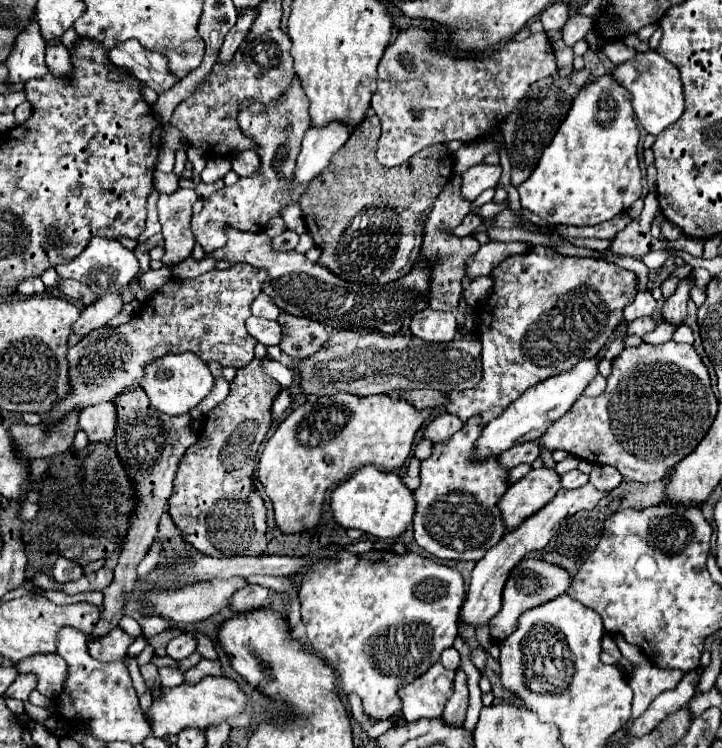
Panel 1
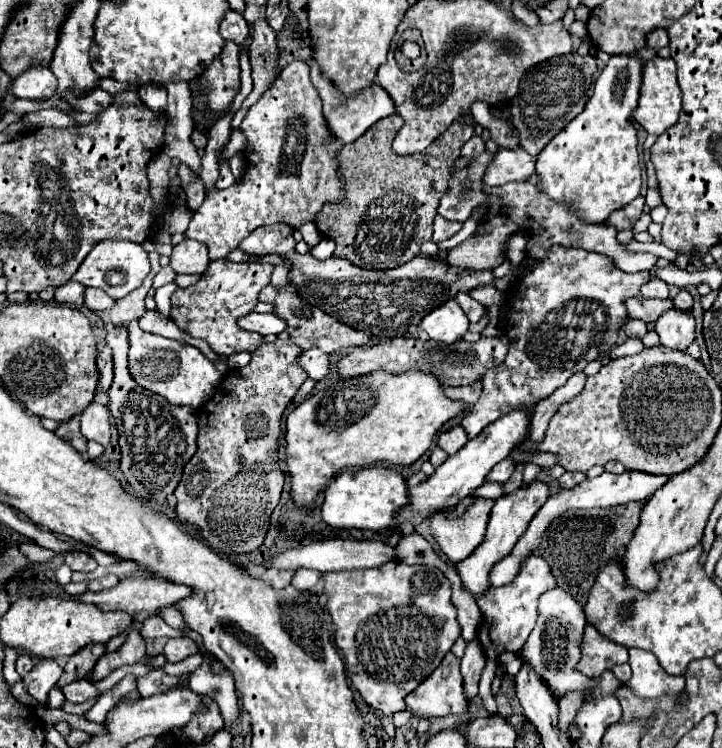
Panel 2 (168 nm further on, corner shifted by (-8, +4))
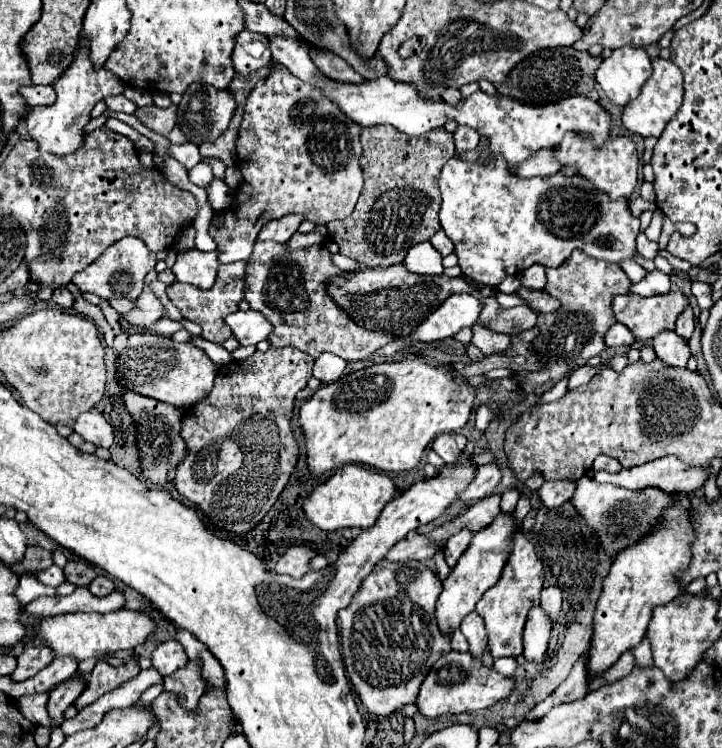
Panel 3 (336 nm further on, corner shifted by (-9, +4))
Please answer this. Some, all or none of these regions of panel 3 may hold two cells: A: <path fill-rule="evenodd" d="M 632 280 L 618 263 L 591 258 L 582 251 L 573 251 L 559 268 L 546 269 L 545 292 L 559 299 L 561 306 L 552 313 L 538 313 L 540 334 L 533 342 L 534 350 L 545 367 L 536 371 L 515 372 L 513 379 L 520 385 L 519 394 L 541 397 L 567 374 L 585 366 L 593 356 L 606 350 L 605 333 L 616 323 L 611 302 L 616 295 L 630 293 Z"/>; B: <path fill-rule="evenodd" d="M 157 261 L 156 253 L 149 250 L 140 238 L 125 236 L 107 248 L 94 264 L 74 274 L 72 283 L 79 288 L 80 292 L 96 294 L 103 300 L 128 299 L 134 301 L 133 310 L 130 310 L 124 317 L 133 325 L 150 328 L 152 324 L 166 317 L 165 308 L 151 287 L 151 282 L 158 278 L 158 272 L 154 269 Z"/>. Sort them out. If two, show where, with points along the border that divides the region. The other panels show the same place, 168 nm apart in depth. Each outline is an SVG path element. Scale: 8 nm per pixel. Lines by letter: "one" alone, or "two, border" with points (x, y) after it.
A: one
B: two, border (154, 269), (151, 269), (146, 274), (145, 285), (134, 301)

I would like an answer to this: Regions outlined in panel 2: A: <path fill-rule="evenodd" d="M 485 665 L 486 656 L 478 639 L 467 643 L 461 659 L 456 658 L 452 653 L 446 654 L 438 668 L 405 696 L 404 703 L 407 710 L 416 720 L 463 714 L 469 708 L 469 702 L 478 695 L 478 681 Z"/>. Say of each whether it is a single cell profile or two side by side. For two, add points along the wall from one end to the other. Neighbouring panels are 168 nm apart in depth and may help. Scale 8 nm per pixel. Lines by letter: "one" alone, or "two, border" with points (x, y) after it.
A: two, border (461, 659), (458, 669), (461, 674), (463, 694), (469, 701)

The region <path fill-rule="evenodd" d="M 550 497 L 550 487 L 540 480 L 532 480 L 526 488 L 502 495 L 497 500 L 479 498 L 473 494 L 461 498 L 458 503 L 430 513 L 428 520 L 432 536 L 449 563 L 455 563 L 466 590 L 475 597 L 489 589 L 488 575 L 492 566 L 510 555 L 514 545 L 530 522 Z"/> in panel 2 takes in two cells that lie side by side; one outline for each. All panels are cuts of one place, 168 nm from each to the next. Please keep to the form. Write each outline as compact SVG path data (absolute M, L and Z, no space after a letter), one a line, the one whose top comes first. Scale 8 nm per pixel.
M532 480L526 488L518 488L515 492L502 495L495 500L494 507L490 511L490 521L484 541L468 558L455 563L456 570L460 578L462 578L462 584L466 590L469 590L475 597L484 595L484 592L487 592L487 589L489 589L488 575L490 569L496 562L502 560L502 557L510 555L514 545L524 535L530 522L536 516L538 510L541 510L545 502L548 501L549 497L549 485L540 480Z
M473 493L461 498L458 503L452 506L430 513L427 518L430 521L432 536L449 563L458 563L465 560L482 544L487 533L490 511L494 507L494 503L495 500L479 498L474 496Z

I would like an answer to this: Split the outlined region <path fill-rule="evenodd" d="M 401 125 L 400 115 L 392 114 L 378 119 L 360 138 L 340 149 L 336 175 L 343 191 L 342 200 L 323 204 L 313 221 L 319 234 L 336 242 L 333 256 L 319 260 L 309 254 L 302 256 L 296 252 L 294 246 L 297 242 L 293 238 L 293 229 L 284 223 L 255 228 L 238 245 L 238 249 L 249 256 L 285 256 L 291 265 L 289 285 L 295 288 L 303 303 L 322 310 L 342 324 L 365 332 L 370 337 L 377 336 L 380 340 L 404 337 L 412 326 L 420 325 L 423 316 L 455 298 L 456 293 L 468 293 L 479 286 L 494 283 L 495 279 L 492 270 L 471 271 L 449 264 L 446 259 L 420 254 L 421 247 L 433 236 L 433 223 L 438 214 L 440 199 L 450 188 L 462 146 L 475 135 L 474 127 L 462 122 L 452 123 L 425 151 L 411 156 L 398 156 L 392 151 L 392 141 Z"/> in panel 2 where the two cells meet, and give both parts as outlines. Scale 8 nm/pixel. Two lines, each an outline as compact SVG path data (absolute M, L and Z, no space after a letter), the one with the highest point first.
M400 115L386 116L378 119L360 138L343 145L338 154L336 172L343 191L342 200L323 204L313 221L319 234L336 242L333 256L348 260L364 270L397 268L419 256L421 247L433 236L433 223L440 199L450 188L462 146L475 135L474 127L469 124L452 123L425 151L398 156L392 151L392 141L401 125Z
M276 223L261 228L255 228L238 245L238 249L246 255L261 257L268 254L285 256L285 260L290 261L289 285L295 288L299 299L311 307L318 308L322 312L333 316L335 320L355 328L371 336L377 336L380 340L387 338L404 337L404 334L412 328L419 326L423 316L426 316L438 308L438 305L444 304L447 300L456 297L458 292L470 292L479 286L487 286L494 283L494 274L492 270L471 271L466 268L456 267L449 264L448 260L440 257L429 257L419 254L409 263L391 268L389 270L364 270L351 264L348 260L331 256L327 260L319 260L311 255L301 255L296 252L296 243L293 238L292 227L284 223Z

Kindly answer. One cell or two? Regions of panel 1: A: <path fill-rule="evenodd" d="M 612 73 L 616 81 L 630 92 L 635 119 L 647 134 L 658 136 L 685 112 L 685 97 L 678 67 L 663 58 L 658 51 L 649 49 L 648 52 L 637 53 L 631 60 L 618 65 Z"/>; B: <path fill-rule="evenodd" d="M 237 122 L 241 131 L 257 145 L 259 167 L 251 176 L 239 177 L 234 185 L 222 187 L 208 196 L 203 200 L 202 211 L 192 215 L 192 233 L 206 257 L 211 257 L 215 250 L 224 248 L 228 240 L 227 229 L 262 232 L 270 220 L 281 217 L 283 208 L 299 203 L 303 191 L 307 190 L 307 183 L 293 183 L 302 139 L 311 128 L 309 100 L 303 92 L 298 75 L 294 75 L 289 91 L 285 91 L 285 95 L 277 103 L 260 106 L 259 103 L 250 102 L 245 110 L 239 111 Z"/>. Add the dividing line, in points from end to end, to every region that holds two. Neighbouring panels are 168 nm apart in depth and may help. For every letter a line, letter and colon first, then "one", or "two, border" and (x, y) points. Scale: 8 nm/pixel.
A: one
B: one

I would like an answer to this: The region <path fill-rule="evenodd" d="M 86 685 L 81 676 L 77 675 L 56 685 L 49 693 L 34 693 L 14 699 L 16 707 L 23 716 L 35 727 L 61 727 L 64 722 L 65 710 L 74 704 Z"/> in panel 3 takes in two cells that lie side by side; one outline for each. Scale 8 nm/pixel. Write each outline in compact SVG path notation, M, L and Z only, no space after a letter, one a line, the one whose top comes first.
M77 675L49 691L47 711L52 721L50 729L61 727L61 723L64 722L65 710L74 704L75 699L79 698L84 688L86 688L84 681L81 676Z
M46 692L23 695L14 699L16 707L23 716L35 727L51 727L52 721L48 716L47 703L49 694Z

